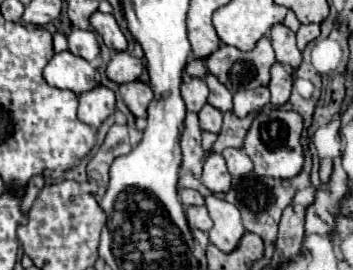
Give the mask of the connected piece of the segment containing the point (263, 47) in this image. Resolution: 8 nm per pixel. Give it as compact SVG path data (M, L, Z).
M262 36L254 50L242 52L234 46L220 46L208 56L208 74L214 72L230 92L252 90L270 82L270 66L276 62L268 36Z

